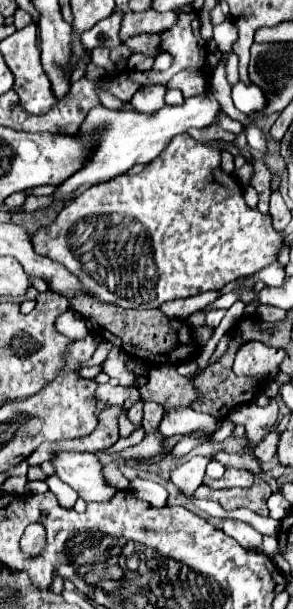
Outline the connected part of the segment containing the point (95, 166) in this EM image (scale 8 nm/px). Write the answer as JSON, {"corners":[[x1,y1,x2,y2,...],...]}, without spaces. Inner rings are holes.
{"corners":[[206,90,204,94,198,94,198,96,186,98,184,104,164,106,154,114,142,114,142,112,134,112,134,110,132,112,108,110,108,108,98,104,96,108,92,108,88,112,78,136,80,138,100,136,100,144,94,148,92,158,88,160,88,164,80,172,76,172,74,176,70,176,66,182,62,182,58,186,58,190,54,192,56,202,52,206,48,206,46,210,60,208,62,200,82,184,108,182,108,180,128,172,136,164,148,164,150,160,154,160,166,148,166,144,172,140,172,136,186,134,190,128,198,128,198,130,208,128,208,126,218,122,220,112,222,112,222,106,218,104,218,100,212,96,210,90]]}

